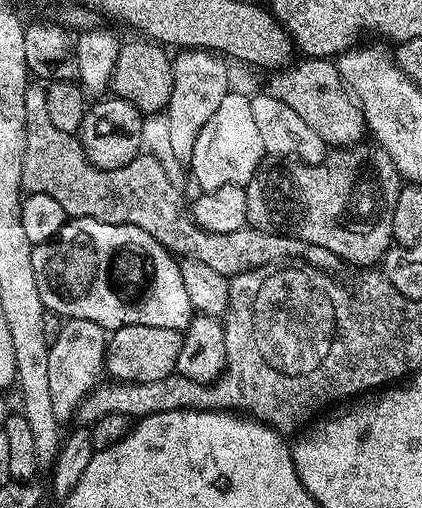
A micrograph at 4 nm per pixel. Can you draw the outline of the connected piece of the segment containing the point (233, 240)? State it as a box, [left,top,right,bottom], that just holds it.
[21,86,341,278]

